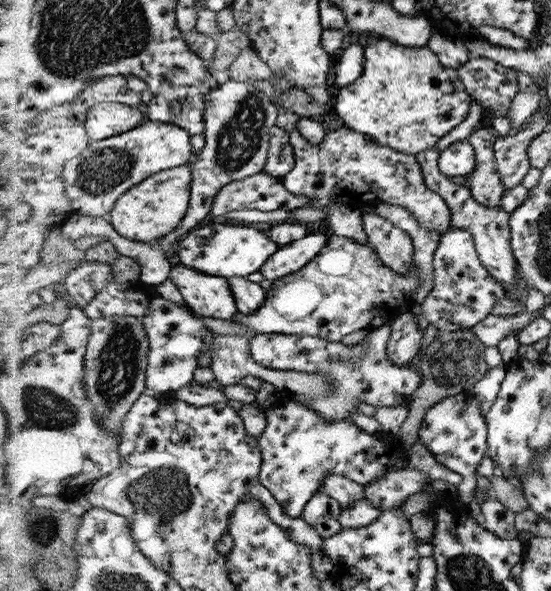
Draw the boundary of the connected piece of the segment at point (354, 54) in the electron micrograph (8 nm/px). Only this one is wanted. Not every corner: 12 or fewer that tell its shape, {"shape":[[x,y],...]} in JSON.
{"shape":[[354,38],[339,54],[334,82],[339,88],[360,79],[365,47]]}

